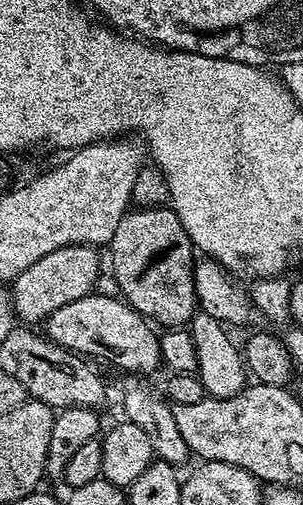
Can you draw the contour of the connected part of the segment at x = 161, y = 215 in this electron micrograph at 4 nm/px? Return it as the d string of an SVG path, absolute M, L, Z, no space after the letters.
M162 204L130 209L119 220L107 253L113 257L113 278L121 289L120 297L146 320L161 328L181 328L190 321L198 309L193 291L195 247L172 208Z

